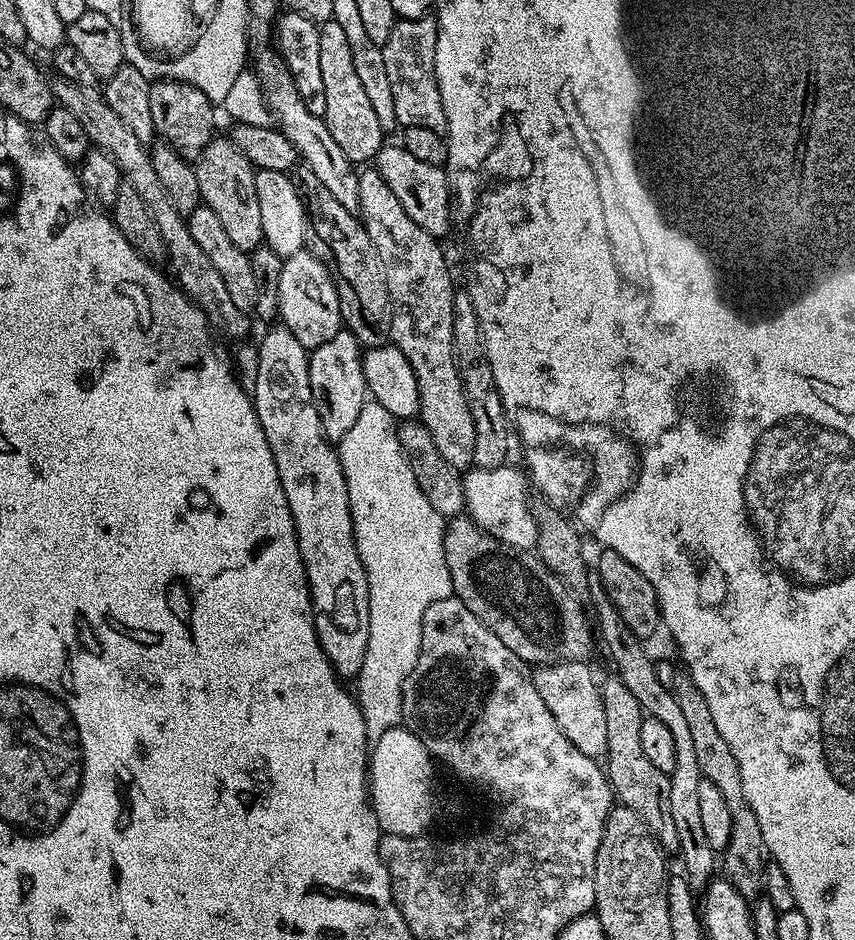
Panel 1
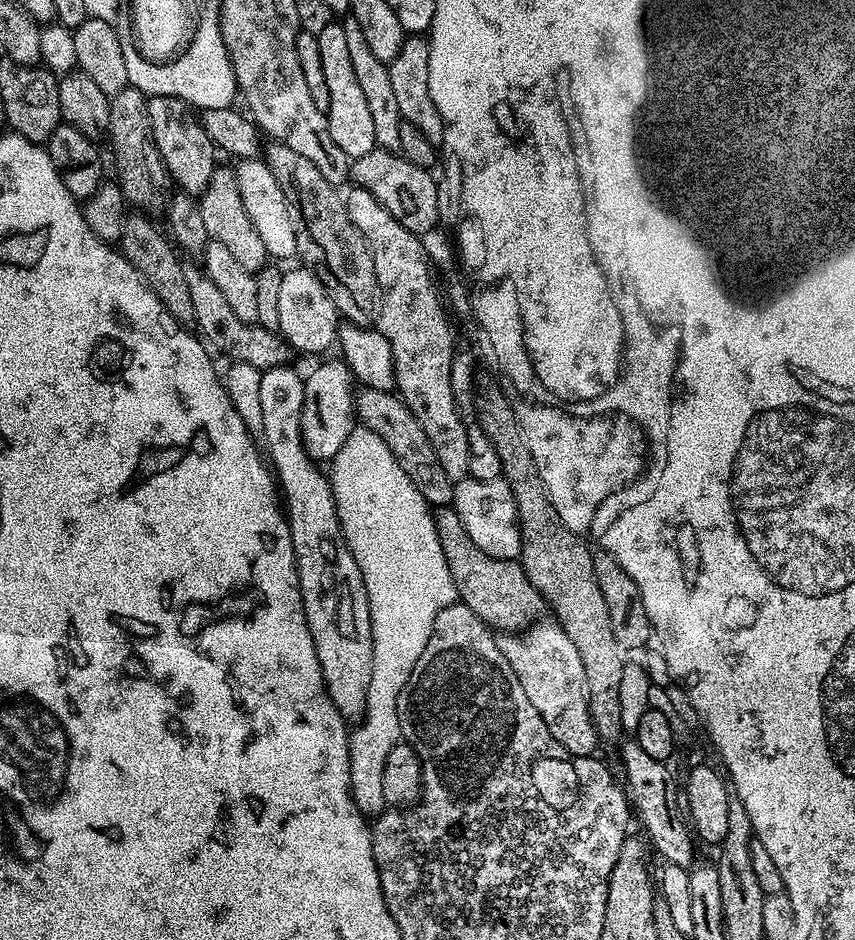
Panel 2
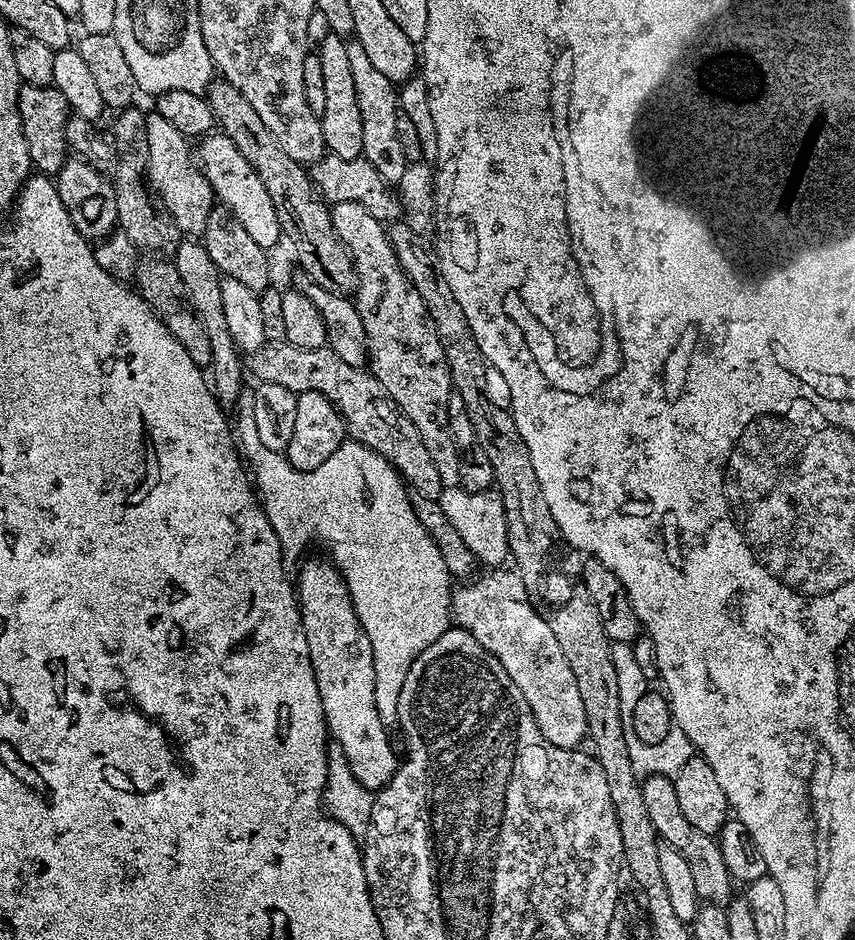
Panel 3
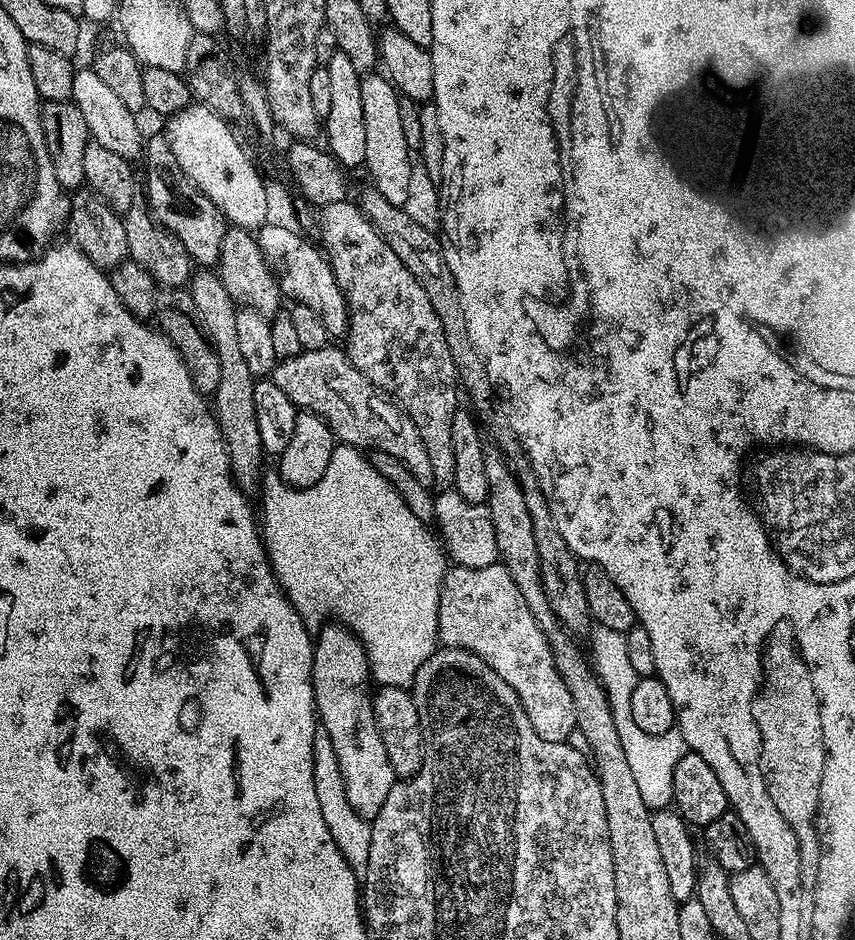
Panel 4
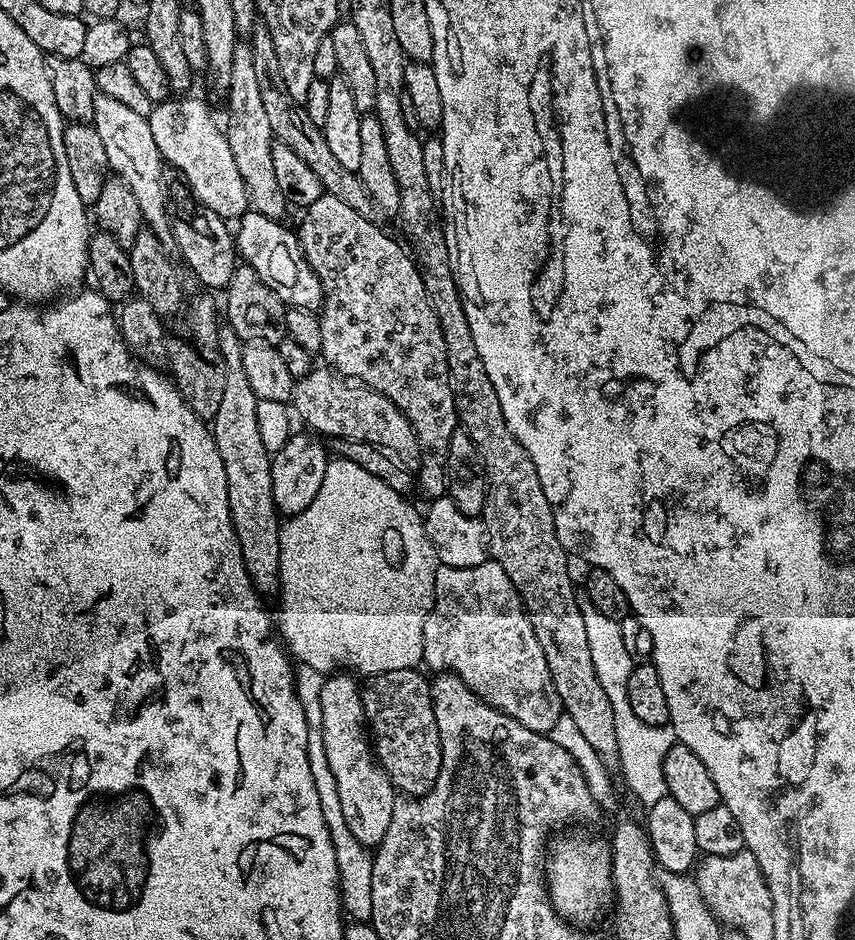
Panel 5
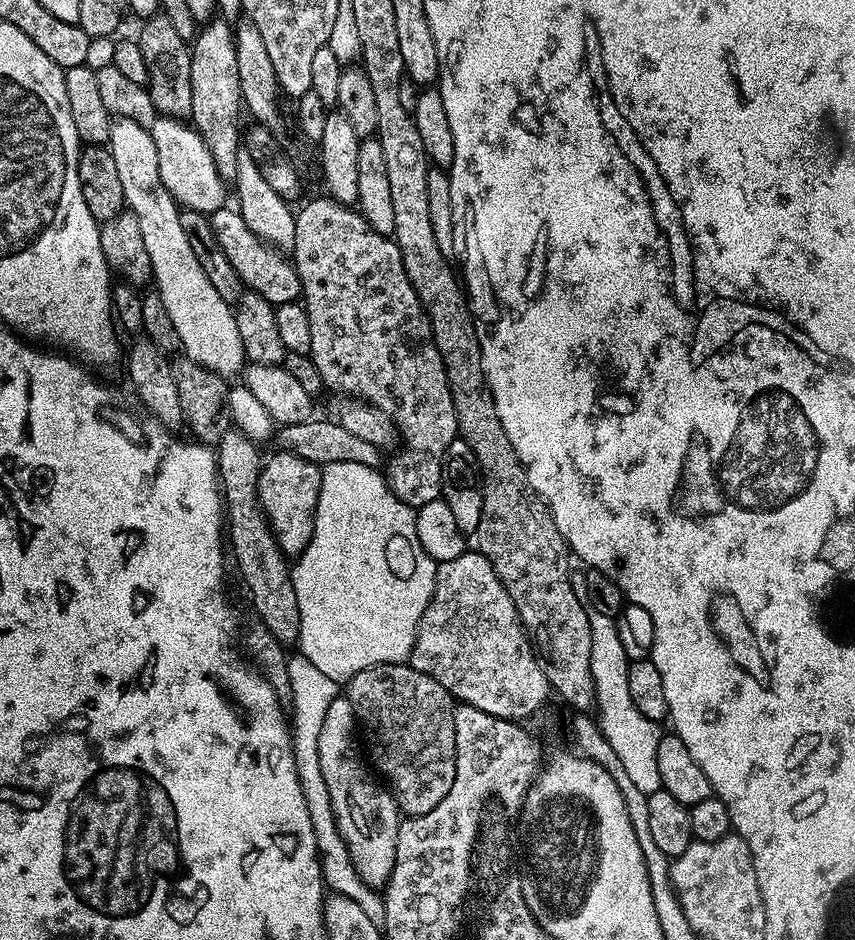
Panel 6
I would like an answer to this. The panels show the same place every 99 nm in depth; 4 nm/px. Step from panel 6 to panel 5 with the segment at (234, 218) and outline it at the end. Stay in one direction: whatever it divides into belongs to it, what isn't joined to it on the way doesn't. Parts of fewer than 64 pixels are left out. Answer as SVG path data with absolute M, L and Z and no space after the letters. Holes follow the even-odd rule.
M247 211L238 221L234 232L236 251L239 259L248 264L278 298L288 308L301 308L307 312L319 313L324 304L322 282L318 282L318 274L306 262L304 251L300 245L300 237L292 232L280 220L271 220L266 214Z

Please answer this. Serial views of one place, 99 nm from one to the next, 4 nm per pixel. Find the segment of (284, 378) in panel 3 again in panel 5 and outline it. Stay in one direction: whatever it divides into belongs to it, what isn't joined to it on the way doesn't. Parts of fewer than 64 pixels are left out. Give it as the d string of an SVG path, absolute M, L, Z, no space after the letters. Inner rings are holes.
M327 366L313 367L311 372L293 383L290 404L295 415L299 419L301 416L313 433L324 438L369 443L397 466L402 466L402 470L419 473L420 447L411 422L404 417L402 410L398 410L398 406L394 406L394 402L390 402L390 398L366 387L359 380L351 380Z

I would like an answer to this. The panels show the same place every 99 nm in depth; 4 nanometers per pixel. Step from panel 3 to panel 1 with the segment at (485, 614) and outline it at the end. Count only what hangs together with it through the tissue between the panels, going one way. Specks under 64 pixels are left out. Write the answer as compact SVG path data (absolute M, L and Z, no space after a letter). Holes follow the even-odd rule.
M566 660L562 664L546 664L534 672L536 689L546 702L546 710L554 714L554 722L582 750L582 754L593 758L603 757L606 753L606 714L600 701L600 684L592 677L587 663Z

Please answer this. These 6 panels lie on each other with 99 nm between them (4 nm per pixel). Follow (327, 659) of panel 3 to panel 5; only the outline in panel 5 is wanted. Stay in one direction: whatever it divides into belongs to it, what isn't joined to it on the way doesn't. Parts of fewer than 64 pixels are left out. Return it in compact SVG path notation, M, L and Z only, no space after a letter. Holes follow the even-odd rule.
M340 670L335 674L329 675L328 680L320 688L320 724L318 724L318 731L322 734L322 746L326 754L326 762L330 762L330 770L334 773L334 782L338 782L338 799L342 802L342 815L346 818L346 826L350 826L350 831L353 832L354 838L358 838L358 842L362 842L364 847L372 850L375 849L377 844L382 842L382 838L386 838L386 830L390 827L390 814L394 814L394 806L398 799L396 787L392 785L391 778L386 774L386 770L380 765L379 760L376 758L374 745L370 739L368 731L368 719L364 713L364 703L362 702L362 688L358 683L356 685L357 677L349 674L347 671Z

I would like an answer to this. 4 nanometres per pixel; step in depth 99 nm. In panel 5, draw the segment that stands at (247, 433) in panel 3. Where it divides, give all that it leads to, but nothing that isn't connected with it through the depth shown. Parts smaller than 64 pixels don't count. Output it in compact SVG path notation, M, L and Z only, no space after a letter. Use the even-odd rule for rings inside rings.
M332 458L326 466L326 478L322 478L322 486L318 489L314 502L310 502L310 506L306 506L306 510L302 510L297 516L287 517L281 523L278 636L286 645L293 661L301 660L306 667L313 668L316 672L324 672L323 674L332 674L337 670L351 670L361 677L364 675L364 678L371 678L390 670L406 670L423 661L422 630L426 626L428 611L432 609L432 600L436 597L438 561L434 554L434 546L430 546L430 538L426 538L421 509L416 509L410 501L408 496L390 490L390 486L386 486L382 478L374 478L374 474L362 470L362 466L357 466L355 462Z

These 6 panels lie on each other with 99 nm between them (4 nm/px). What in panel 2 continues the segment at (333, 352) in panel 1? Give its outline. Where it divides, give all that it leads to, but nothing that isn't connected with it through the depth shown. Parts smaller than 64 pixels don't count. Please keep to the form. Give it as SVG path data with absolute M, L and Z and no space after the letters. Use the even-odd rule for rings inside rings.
M335 359L318 365L312 373L304 376L300 437L304 443L304 455L309 461L332 461L358 424L352 371L344 365L343 359Z

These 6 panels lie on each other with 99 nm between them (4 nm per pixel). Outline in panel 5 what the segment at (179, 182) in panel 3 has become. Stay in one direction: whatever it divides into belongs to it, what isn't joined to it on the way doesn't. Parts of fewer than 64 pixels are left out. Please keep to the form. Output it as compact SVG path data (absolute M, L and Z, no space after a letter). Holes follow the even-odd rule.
M187 198L188 200L172 200L169 199L165 203L164 209L168 215L168 231L170 233L171 243L176 243L176 248L180 251L179 259L188 263L188 268L205 284L208 288L227 289L230 278L234 274L238 263L238 253L236 251L236 242L234 239L233 229L230 227L229 221L222 219L218 214L214 214L214 210L210 210L205 204L201 204L195 198Z

